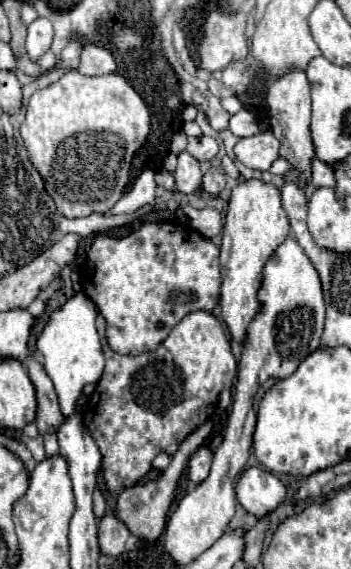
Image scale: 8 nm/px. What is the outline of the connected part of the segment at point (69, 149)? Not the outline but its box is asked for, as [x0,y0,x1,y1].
[20,70,148,218]

